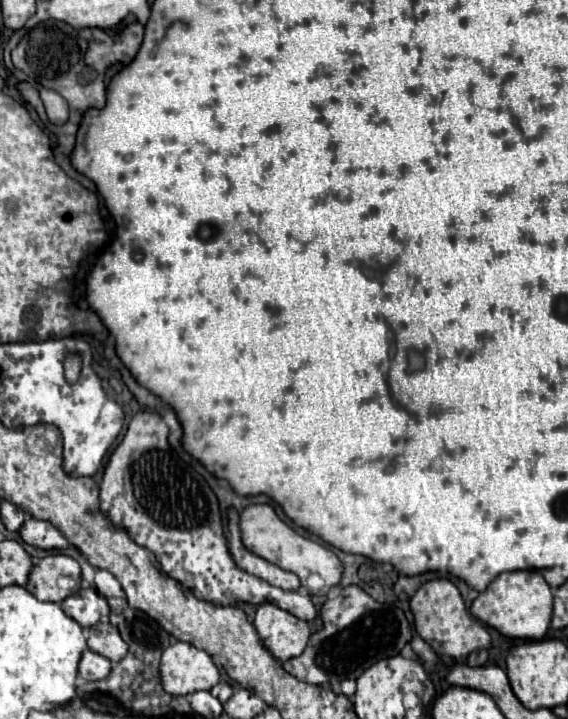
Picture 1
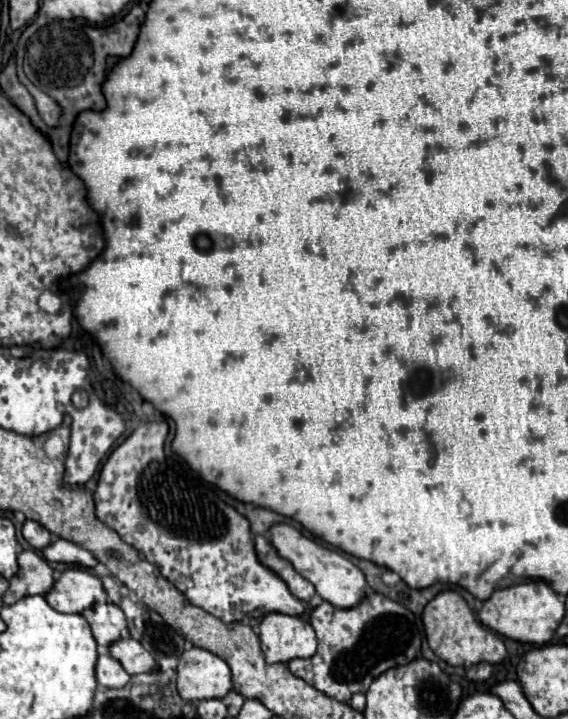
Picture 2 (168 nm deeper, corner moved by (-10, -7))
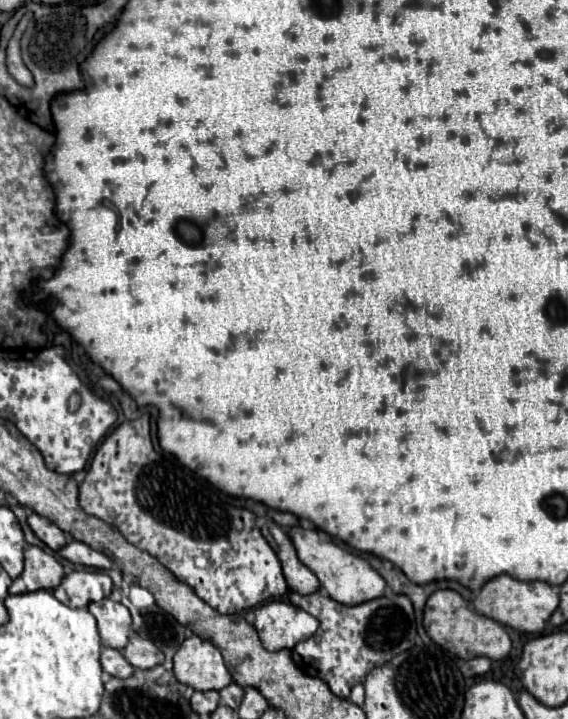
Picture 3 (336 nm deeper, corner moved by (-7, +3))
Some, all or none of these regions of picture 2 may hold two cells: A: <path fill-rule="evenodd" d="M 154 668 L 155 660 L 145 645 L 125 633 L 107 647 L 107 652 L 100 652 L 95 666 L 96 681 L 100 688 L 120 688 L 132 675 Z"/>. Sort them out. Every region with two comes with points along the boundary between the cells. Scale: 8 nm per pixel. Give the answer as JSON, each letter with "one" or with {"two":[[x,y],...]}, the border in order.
{"A":{"two":[[106,652],[119,663],[130,676]]}}

